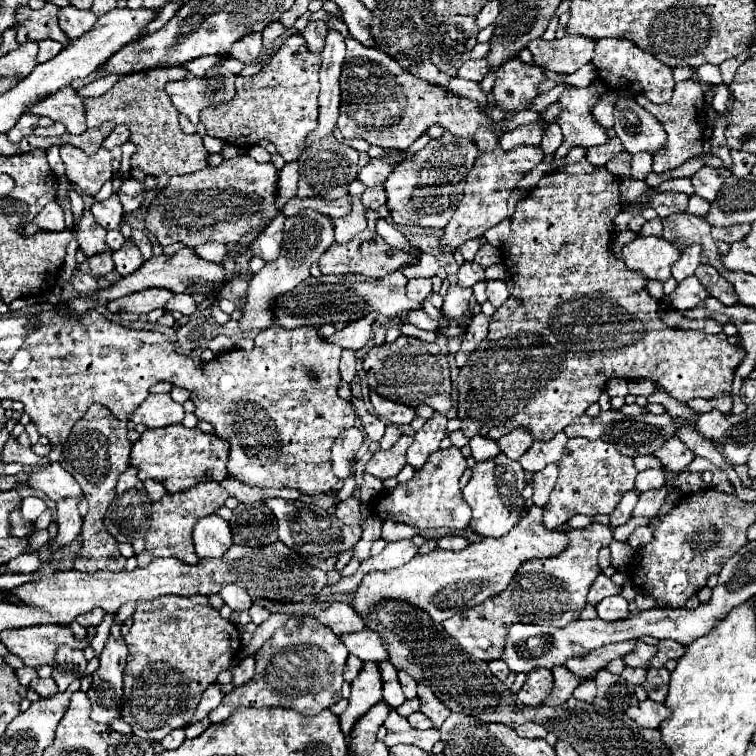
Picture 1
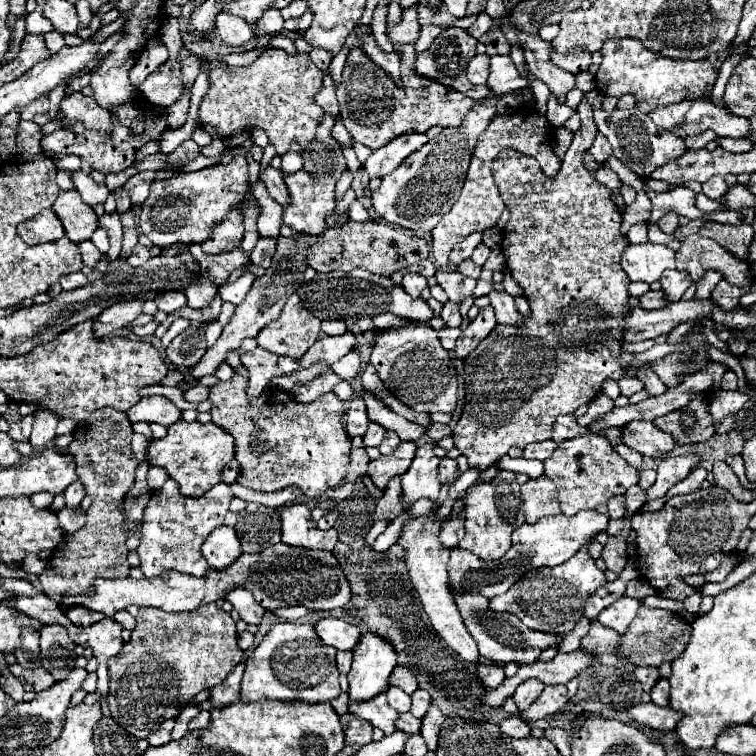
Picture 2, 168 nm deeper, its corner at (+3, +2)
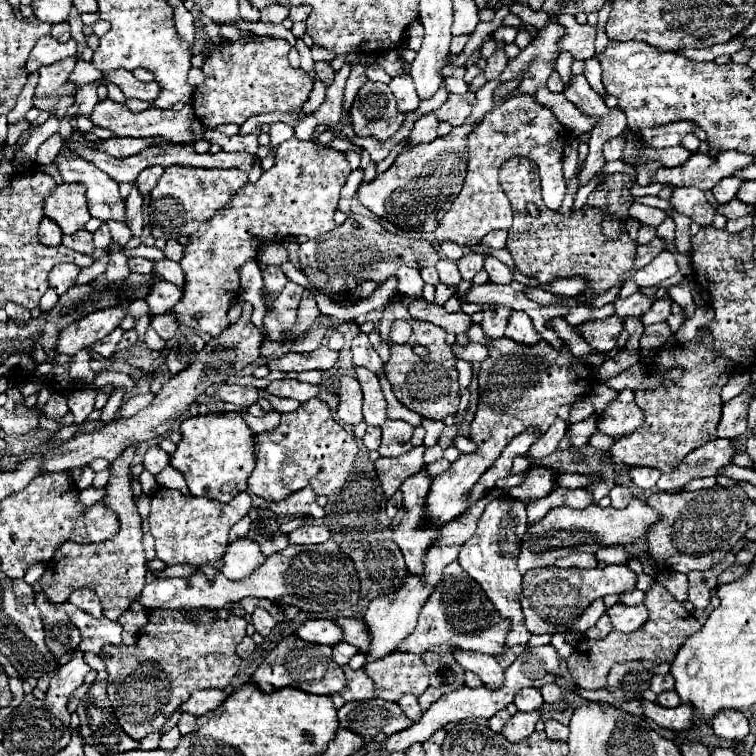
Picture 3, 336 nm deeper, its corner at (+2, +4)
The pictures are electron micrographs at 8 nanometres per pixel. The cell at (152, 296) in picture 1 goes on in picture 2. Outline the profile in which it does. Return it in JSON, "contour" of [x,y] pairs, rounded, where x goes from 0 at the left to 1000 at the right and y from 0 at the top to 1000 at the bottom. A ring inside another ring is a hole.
{"contour":[[[161,397],[140,407],[130,421],[124,422],[124,446],[138,447],[156,434],[169,431],[180,418],[188,415],[190,397]]]}

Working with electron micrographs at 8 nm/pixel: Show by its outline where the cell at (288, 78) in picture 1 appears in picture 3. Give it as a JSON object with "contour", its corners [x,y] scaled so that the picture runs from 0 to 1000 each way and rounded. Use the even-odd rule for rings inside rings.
{"contour":[[[316,50],[313,56],[303,56],[300,63],[290,69],[279,69],[271,74],[266,93],[271,95],[271,108],[258,116],[255,122],[255,146],[258,153],[274,164],[276,169],[284,169],[290,164],[321,164],[329,153],[348,151],[348,148],[396,148],[398,140],[406,135],[409,122],[414,119],[414,106],[396,90],[385,90],[380,82],[385,61],[374,56],[374,50],[340,50],[327,53]]]}

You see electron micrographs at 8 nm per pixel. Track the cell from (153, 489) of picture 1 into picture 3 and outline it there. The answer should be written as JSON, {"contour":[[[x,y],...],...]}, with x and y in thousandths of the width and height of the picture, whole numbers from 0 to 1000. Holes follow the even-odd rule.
{"contour":[[[200,590],[189,603],[189,616],[200,627],[210,627],[224,614],[224,601],[210,590]]]}

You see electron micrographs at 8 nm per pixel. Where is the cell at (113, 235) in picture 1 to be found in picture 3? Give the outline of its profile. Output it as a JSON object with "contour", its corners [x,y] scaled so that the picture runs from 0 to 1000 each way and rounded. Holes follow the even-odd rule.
{"contour":[[[134,296],[134,302],[123,310],[123,323],[126,323],[126,328],[142,328],[144,320],[147,320],[144,299],[142,296]]]}

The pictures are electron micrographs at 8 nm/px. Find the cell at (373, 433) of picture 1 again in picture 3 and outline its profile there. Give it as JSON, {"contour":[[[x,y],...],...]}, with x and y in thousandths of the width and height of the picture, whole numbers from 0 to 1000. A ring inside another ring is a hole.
{"contour":[[[485,563],[485,574],[483,574],[483,579],[480,579],[480,587],[483,587],[488,595],[499,595],[501,587],[504,587],[504,566]]]}

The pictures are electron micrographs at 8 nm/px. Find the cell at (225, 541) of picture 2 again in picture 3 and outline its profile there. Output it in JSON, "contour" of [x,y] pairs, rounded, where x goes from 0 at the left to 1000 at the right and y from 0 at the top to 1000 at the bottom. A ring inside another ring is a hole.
{"contour":[[[319,712],[300,722],[295,741],[298,741],[295,759],[303,767],[319,767],[319,765],[335,759],[345,746],[351,746],[353,738],[345,730],[340,717],[329,714],[329,712]]]}

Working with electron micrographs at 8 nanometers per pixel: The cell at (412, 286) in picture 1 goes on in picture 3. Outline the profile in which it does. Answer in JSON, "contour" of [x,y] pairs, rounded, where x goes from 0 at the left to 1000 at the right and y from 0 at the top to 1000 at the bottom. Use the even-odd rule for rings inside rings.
{"contour":[[[530,352],[522,360],[525,368],[525,389],[528,392],[541,392],[541,394],[554,394],[560,386],[560,368],[554,357],[544,352]]]}

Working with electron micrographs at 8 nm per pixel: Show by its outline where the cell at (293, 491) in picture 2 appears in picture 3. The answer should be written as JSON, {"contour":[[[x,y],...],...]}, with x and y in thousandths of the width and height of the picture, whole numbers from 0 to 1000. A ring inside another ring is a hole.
{"contour":[[[401,646],[398,651],[390,651],[374,667],[353,667],[356,675],[364,680],[374,683],[414,683],[414,685],[427,685],[430,675],[419,667],[419,656],[414,646]]]}

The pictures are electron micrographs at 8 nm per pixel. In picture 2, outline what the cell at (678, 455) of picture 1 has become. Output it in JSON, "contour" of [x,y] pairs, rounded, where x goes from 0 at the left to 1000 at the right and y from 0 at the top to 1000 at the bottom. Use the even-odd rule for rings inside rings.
{"contour":[[[841,556],[825,563],[825,587],[868,608],[886,603],[894,593],[889,574],[876,571],[873,566],[868,566],[862,558],[854,556]]]}

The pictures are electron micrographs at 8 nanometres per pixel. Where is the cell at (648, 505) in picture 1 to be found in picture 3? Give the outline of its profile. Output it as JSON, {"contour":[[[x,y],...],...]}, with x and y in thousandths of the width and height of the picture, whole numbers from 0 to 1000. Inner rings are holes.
{"contour":[[[948,579],[943,585],[935,585],[933,590],[906,603],[906,608],[893,619],[893,624],[877,627],[869,646],[890,651],[890,648],[903,648],[903,643],[919,632],[948,630],[959,616],[967,614],[972,601],[975,601],[972,582]]]}

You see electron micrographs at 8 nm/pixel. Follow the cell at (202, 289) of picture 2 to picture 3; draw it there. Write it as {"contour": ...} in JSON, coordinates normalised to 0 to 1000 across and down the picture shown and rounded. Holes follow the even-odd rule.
{"contour":[[[202,344],[202,360],[208,365],[213,365],[216,370],[224,370],[229,376],[234,376],[237,381],[242,381],[242,360],[239,360],[239,352],[229,344]]]}

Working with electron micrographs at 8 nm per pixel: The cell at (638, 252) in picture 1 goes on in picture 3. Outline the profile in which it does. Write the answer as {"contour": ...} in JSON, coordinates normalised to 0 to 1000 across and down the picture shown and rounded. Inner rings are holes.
{"contour":[[[874,333],[869,341],[864,341],[853,354],[848,354],[840,362],[840,376],[845,381],[853,378],[872,378],[877,370],[882,370],[885,365],[890,365],[896,360],[896,349],[893,349],[893,339],[888,333]]]}

